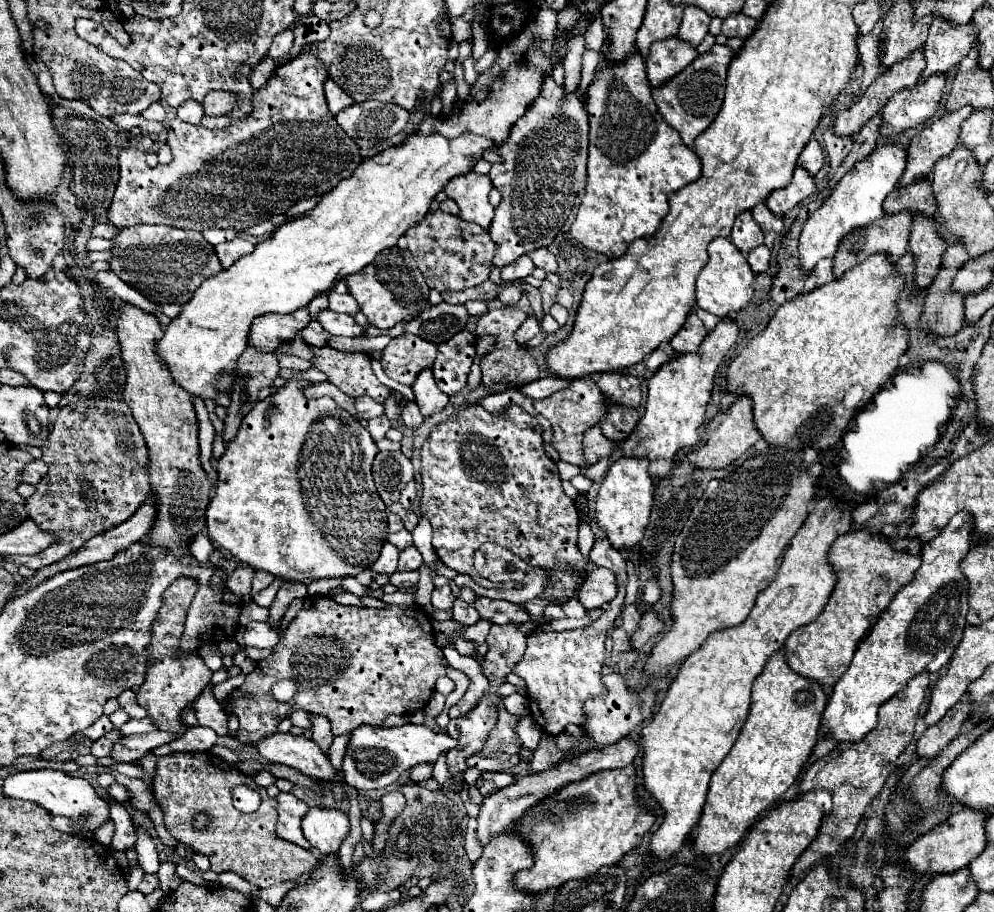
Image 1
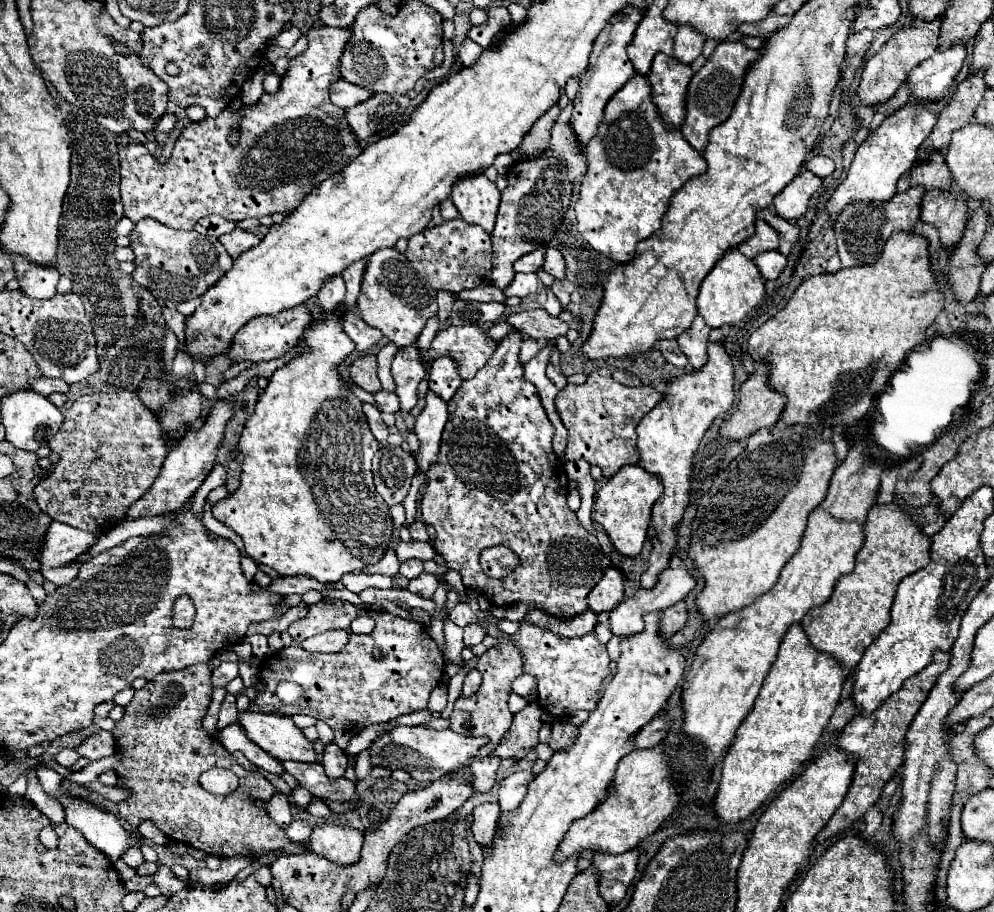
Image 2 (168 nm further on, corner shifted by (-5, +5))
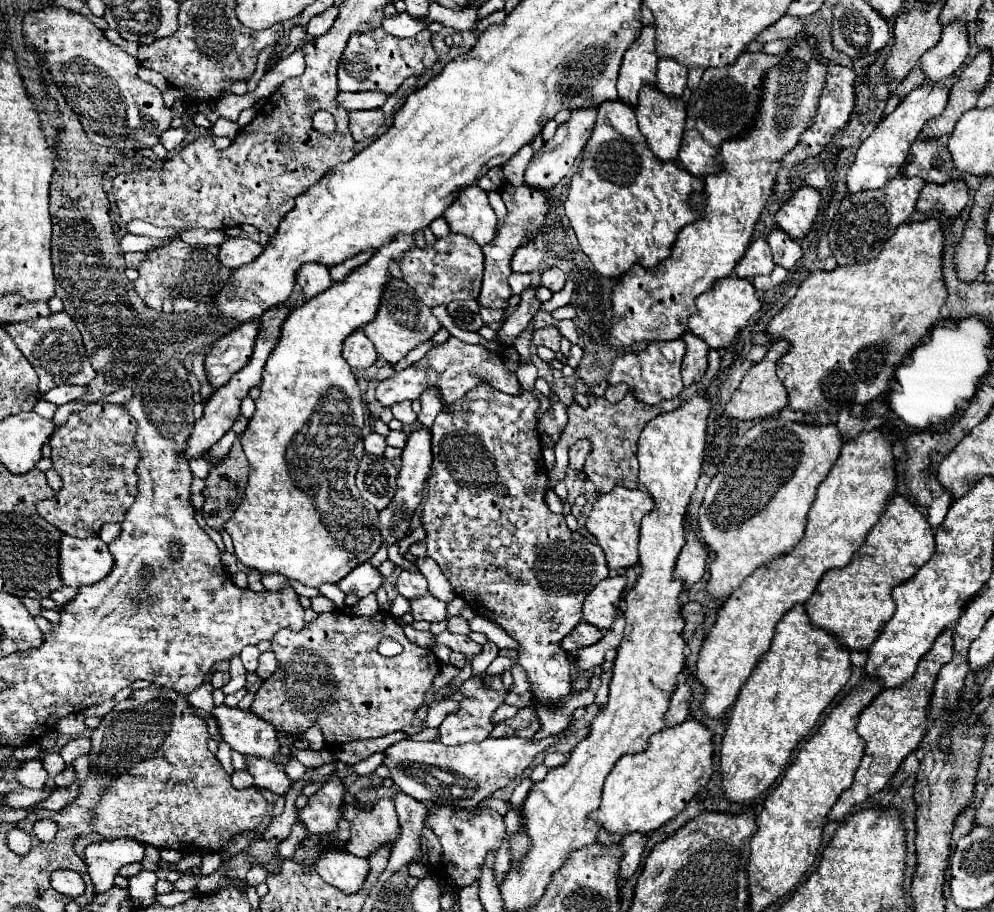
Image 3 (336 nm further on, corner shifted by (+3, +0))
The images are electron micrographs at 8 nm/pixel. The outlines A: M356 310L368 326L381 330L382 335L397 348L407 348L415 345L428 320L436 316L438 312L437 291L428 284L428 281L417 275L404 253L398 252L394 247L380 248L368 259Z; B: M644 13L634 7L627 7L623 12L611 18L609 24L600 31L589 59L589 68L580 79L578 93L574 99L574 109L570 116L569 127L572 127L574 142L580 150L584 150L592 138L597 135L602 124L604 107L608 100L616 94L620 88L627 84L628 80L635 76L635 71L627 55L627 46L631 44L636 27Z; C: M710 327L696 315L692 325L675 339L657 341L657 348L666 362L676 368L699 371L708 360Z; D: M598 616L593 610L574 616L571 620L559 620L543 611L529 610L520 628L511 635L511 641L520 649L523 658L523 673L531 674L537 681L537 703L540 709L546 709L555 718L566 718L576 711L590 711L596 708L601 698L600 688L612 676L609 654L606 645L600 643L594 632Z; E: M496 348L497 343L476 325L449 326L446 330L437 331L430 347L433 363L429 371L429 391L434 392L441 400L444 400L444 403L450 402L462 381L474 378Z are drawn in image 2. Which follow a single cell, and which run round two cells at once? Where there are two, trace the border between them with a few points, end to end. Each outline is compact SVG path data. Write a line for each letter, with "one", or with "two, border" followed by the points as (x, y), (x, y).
A: one
B: one
C: two, border (674, 339), (677, 341), (679, 349), (687, 357), (689, 368)
D: two, border (524, 619), (540, 627), (547, 628), (562, 637), (577, 637), (593, 631)
E: two, border (433, 361), (437, 357), (447, 355), (456, 364), (456, 373), (463, 380)

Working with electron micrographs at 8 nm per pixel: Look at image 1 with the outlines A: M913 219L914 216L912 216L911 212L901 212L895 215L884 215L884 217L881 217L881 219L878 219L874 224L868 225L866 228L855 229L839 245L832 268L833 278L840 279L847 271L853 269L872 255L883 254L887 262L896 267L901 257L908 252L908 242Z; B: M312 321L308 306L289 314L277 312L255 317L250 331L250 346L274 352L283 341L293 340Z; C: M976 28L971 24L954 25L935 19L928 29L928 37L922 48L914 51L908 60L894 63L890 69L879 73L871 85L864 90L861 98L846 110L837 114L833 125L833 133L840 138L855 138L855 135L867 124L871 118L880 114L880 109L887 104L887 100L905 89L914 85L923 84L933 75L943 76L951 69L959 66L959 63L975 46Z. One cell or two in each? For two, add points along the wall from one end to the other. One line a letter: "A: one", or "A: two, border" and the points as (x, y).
A: one
B: one
C: two, border (922, 48), (921, 53), (924, 65), (919, 73), (918, 83)

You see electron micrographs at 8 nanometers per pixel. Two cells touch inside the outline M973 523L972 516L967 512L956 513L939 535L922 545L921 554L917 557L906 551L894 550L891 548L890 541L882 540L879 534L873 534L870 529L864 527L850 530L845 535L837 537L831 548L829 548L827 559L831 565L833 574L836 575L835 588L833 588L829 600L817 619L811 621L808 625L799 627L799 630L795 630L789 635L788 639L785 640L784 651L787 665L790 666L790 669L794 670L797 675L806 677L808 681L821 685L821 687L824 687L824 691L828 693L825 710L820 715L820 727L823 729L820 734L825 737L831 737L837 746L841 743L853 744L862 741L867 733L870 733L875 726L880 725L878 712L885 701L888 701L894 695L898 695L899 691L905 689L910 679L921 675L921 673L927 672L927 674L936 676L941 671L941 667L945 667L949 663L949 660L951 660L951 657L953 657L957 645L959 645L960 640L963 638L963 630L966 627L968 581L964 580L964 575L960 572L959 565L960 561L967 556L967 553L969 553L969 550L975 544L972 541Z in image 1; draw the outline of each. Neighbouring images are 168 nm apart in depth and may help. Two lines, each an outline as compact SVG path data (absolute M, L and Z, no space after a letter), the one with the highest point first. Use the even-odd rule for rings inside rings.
M967 512L956 513L949 520L946 527L934 539L924 543L921 550L921 565L917 569L911 584L905 585L895 595L891 604L881 613L871 631L859 642L845 673L828 693L825 710L820 715L821 735L831 737L837 746L841 743L858 743L870 733L875 726L880 725L878 720L879 708L899 691L905 689L910 679L921 673L936 676L941 667L945 667L954 651L963 638L968 611L968 581L959 570L960 561L967 556L974 546L972 541L972 516Z
M862 527L837 537L827 552L827 559L833 574L836 575L835 588L817 619L799 627L799 630L789 635L785 640L784 651L790 669L797 675L806 677L808 681L821 685L824 691L829 693L838 677L849 667L859 642L871 631L881 613L895 598L896 593L905 585L911 584L921 565L921 556L916 557L906 551L894 550L891 548L890 541L882 540L879 534L873 534L870 529Z

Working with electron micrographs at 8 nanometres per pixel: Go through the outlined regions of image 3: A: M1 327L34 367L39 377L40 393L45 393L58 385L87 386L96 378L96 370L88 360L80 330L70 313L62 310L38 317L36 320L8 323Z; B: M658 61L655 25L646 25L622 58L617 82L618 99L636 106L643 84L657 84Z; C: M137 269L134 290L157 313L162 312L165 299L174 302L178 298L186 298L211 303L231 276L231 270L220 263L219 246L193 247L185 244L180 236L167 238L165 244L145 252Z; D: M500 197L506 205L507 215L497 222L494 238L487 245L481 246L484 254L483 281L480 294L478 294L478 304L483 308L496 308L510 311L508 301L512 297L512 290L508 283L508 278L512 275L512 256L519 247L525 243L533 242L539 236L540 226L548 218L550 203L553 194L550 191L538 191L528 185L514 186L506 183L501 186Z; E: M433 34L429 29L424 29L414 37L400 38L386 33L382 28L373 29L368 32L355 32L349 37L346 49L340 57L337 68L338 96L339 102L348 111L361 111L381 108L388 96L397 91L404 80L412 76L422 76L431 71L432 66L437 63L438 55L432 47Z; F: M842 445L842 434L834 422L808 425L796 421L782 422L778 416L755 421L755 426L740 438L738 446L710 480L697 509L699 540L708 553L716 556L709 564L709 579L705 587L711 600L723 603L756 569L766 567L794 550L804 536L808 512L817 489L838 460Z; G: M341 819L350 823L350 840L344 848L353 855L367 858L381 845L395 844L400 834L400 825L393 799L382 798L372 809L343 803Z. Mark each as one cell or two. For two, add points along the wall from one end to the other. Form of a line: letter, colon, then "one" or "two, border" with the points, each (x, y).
A: one
B: one
C: one
D: one
E: two, border (339, 91), (377, 90), (388, 95)
F: one
G: one

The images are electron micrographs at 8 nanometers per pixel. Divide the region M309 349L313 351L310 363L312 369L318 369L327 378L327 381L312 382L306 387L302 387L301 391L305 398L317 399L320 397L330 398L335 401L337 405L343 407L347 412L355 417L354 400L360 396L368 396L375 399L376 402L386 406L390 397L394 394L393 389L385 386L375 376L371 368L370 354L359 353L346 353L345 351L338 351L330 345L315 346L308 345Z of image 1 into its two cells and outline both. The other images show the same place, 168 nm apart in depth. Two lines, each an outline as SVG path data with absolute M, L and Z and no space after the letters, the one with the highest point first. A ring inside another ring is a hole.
M327 344L323 346L308 345L308 347L313 351L313 357L310 360L311 368L318 369L321 373L324 373L327 382L331 382L335 387L338 387L348 397L355 400L355 398L360 396L368 396L386 406L386 403L394 394L393 389L385 386L375 376L371 368L372 358L370 354L364 352L346 353L345 351L338 351Z
M312 382L310 385L302 387L301 391L303 396L309 399L317 399L320 397L330 398L337 405L347 410L350 415L355 417L354 399L345 395L343 391L340 391L331 382Z

